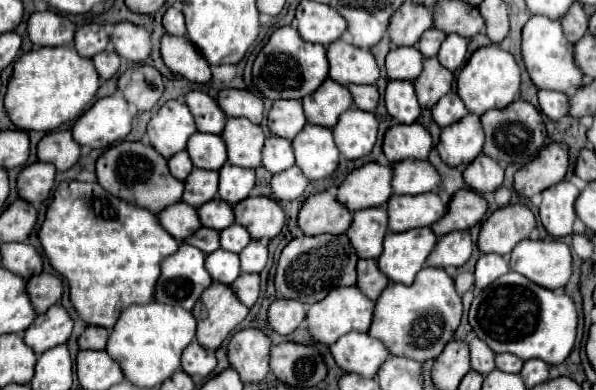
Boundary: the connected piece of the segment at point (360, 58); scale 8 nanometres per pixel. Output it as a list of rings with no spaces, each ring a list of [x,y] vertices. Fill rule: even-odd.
[[[335,40],[327,48],[329,78],[347,84],[375,84],[379,78],[379,68],[369,50],[355,48],[345,40]]]

